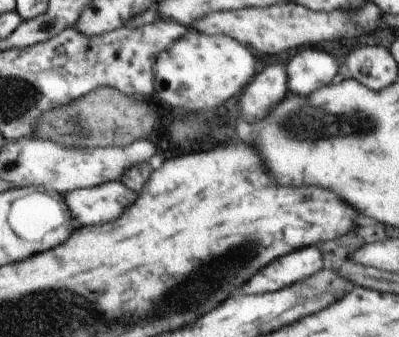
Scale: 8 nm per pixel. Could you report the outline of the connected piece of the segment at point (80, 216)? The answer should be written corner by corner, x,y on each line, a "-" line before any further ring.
110,181
92,188
64,193
69,211
79,225
99,225
121,217
137,199
137,193
121,181

